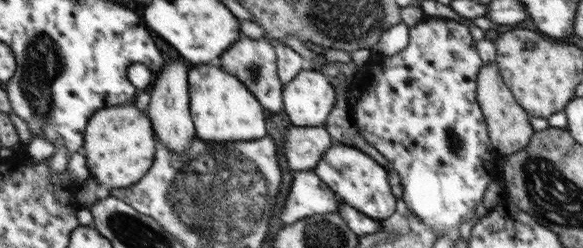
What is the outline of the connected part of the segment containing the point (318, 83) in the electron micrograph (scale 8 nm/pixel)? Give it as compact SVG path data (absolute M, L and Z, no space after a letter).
M307 65L292 80L285 85L282 99L293 126L325 125L336 102L331 79Z

